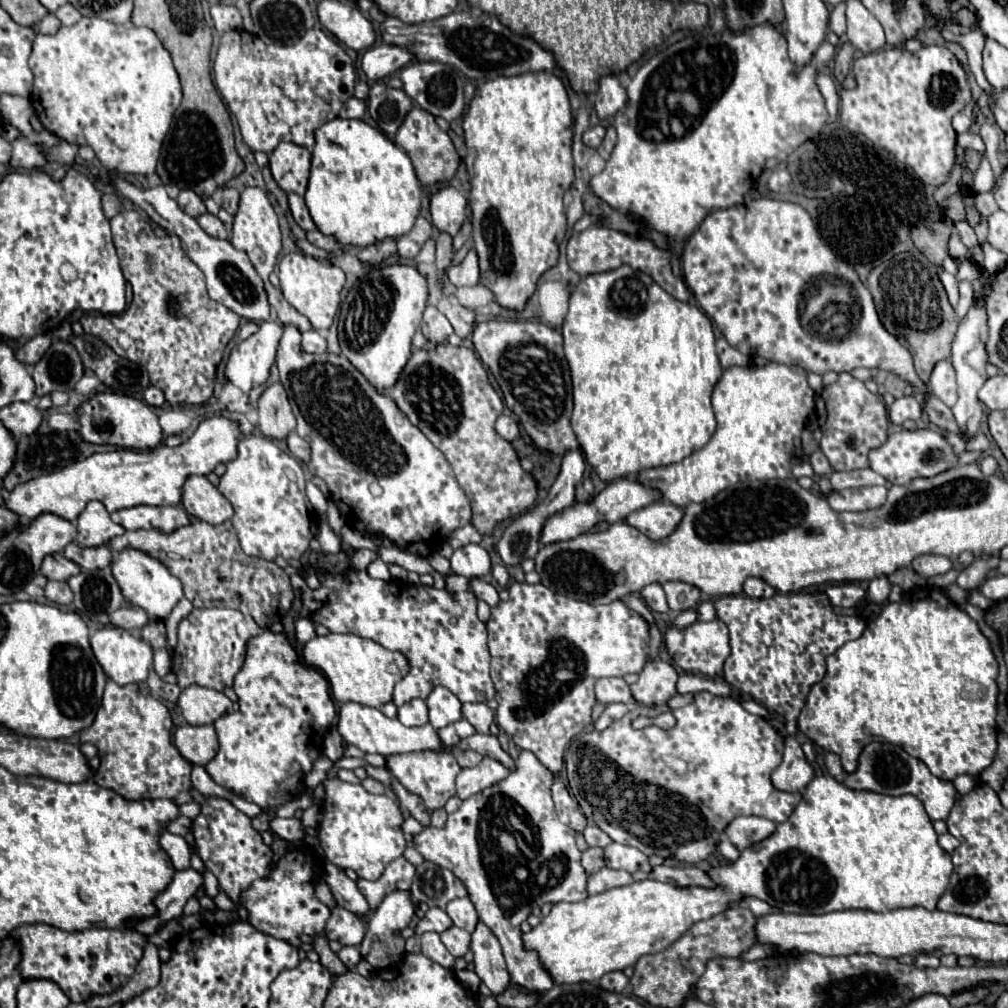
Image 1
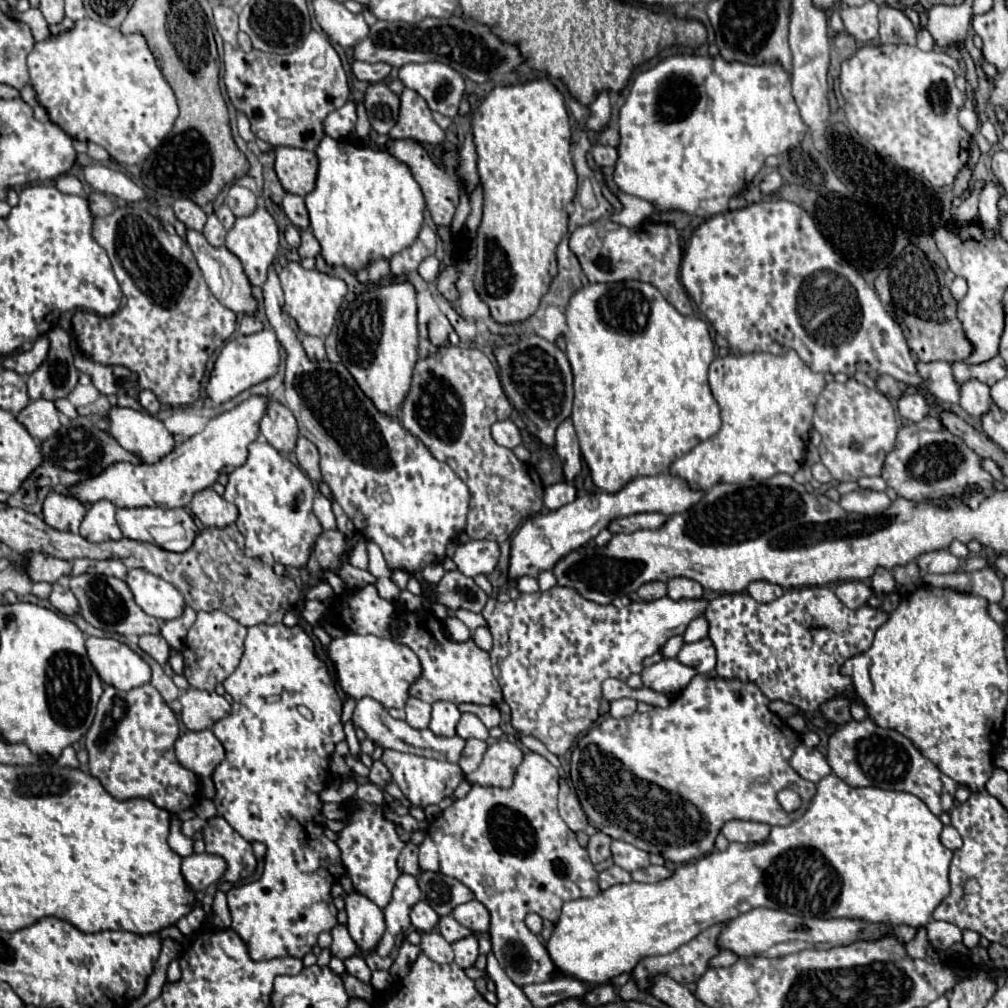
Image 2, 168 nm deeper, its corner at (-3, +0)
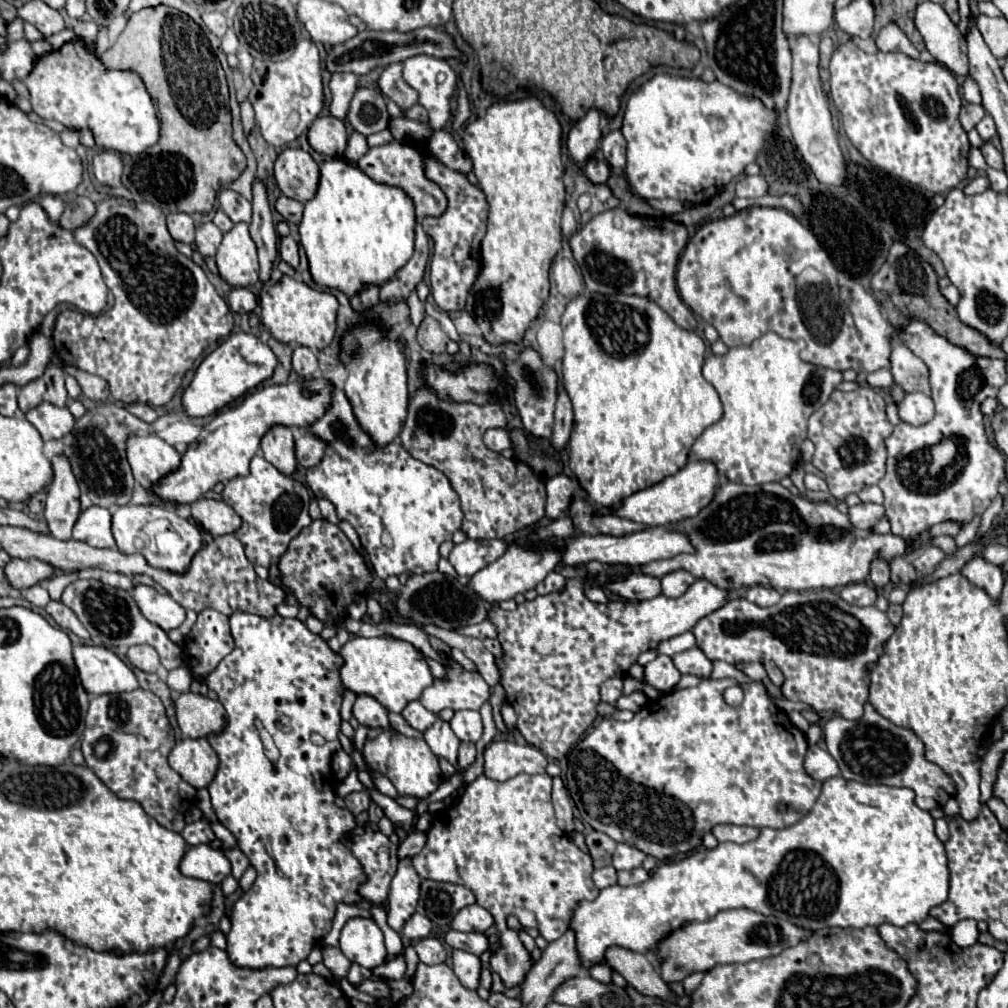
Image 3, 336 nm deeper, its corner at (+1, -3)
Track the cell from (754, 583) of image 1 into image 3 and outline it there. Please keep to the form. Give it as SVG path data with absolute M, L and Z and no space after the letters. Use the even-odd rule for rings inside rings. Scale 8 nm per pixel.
M750 586L746 590L746 600L758 604L758 606L774 606L780 602L780 592L774 588L766 588L766 586Z

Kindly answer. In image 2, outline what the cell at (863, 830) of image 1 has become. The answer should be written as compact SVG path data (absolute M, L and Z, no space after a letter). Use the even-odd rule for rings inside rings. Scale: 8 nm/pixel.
M830 773L816 783L816 793L814 793L806 813L786 827L772 827L768 839L762 843L750 843L750 845L730 843L730 847L726 851L712 851L706 857L700 857L698 861L692 861L692 863L678 867L674 871L674 877L670 877L666 881L658 881L652 885L632 881L626 885L614 885L614 887L598 893L592 899L576 899L576 901L564 903L562 915L558 917L558 923L554 925L552 937L546 941L546 951L562 975L574 977L584 983L608 983L610 979L618 977L620 973L630 973L640 959L650 957L650 955L672 953L674 949L688 943L690 939L694 939L698 933L702 933L710 925L730 921L730 919L734 919L742 913L748 913L752 909L758 909L758 907L786 909L786 913L802 915L802 917L862 917L864 921L874 921L874 923L898 921L898 923L906 923L906 925L926 925L926 921L932 919L932 913L938 907L938 903L950 893L948 867L952 861L952 851L940 843L940 833L942 833L940 819L916 795L904 793L904 791L886 791L886 789L878 789L878 787L862 787L862 789L848 787L840 777Z

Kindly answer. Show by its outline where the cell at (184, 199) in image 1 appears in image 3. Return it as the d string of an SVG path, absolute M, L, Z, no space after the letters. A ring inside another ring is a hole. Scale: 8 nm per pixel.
M184 212L168 214L168 230L176 242L182 242L182 244L194 242L194 220L190 214L184 214Z

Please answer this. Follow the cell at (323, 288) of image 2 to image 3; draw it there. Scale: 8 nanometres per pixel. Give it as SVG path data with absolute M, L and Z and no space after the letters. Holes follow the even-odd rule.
M282 276L282 280L278 282L274 280L264 282L260 290L260 308L262 308L262 324L278 342L284 344L296 342L300 346L322 350L334 338L338 300L328 292L312 290L300 280Z

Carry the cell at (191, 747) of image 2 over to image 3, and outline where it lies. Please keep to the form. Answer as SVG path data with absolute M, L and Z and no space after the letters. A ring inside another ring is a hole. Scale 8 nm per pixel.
M186 738L172 748L168 764L190 786L206 788L218 770L218 756L206 738Z

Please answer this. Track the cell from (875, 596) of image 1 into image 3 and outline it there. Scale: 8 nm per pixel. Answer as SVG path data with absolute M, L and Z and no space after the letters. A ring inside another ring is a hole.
M882 558L872 560L872 564L870 564L870 580L878 588L890 584L890 566L888 566L886 560L882 560Z

